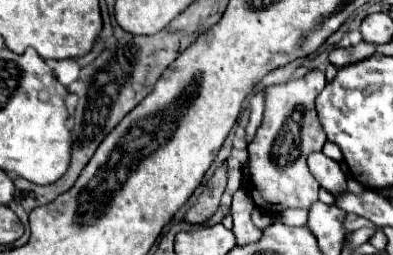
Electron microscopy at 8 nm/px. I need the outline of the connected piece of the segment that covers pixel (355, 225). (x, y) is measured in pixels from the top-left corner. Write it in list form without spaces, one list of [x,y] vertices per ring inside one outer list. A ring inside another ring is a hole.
[[[348,213],[348,215],[344,217],[344,233],[346,233],[346,235],[350,235],[352,231],[356,231],[356,229],[360,229],[360,227],[376,227],[376,225],[370,223],[370,221],[366,221],[364,217],[358,217],[358,215],[352,215],[352,213]]]

